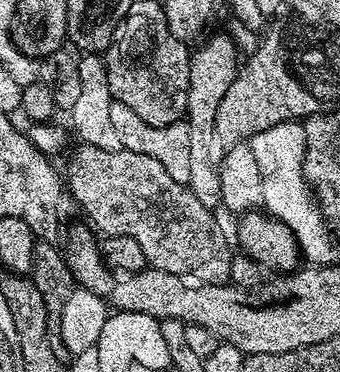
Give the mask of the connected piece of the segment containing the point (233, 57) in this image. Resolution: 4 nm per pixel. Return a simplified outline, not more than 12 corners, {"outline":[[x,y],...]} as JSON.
{"outline":[[226,35],[190,57],[184,121],[192,137],[188,186],[200,205],[221,204],[210,153],[216,109],[240,55]]}

